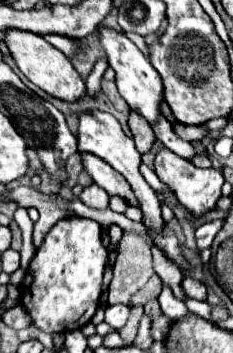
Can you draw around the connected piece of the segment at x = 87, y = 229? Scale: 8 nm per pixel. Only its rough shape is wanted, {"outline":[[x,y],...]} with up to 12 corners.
{"outline":[[59,220],[19,286],[33,326],[65,334],[99,308],[95,220]]}

